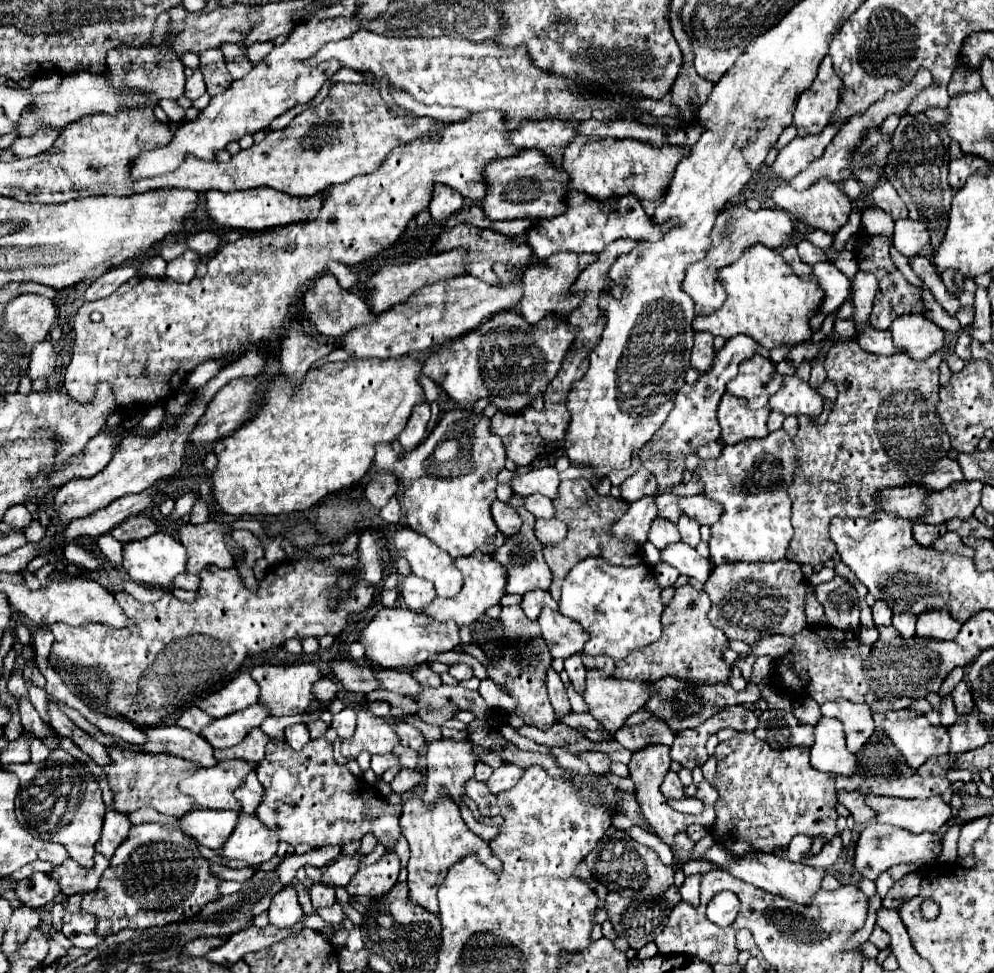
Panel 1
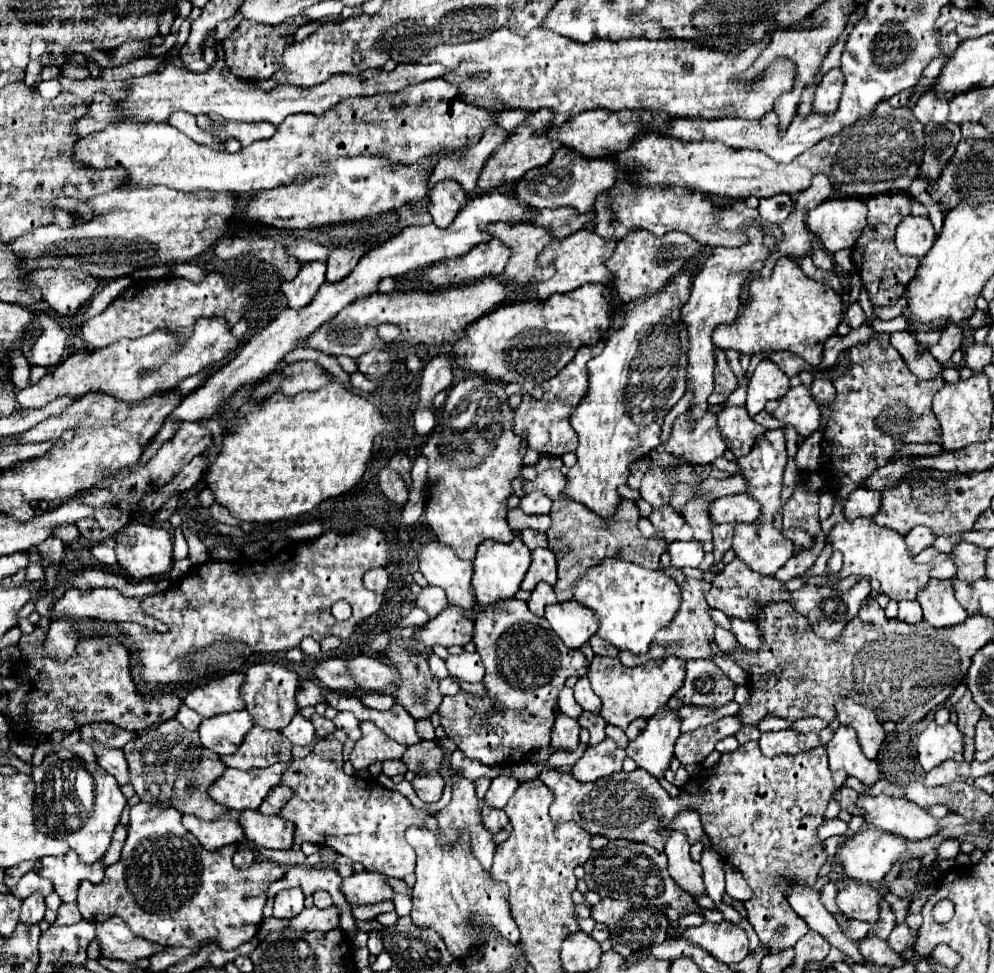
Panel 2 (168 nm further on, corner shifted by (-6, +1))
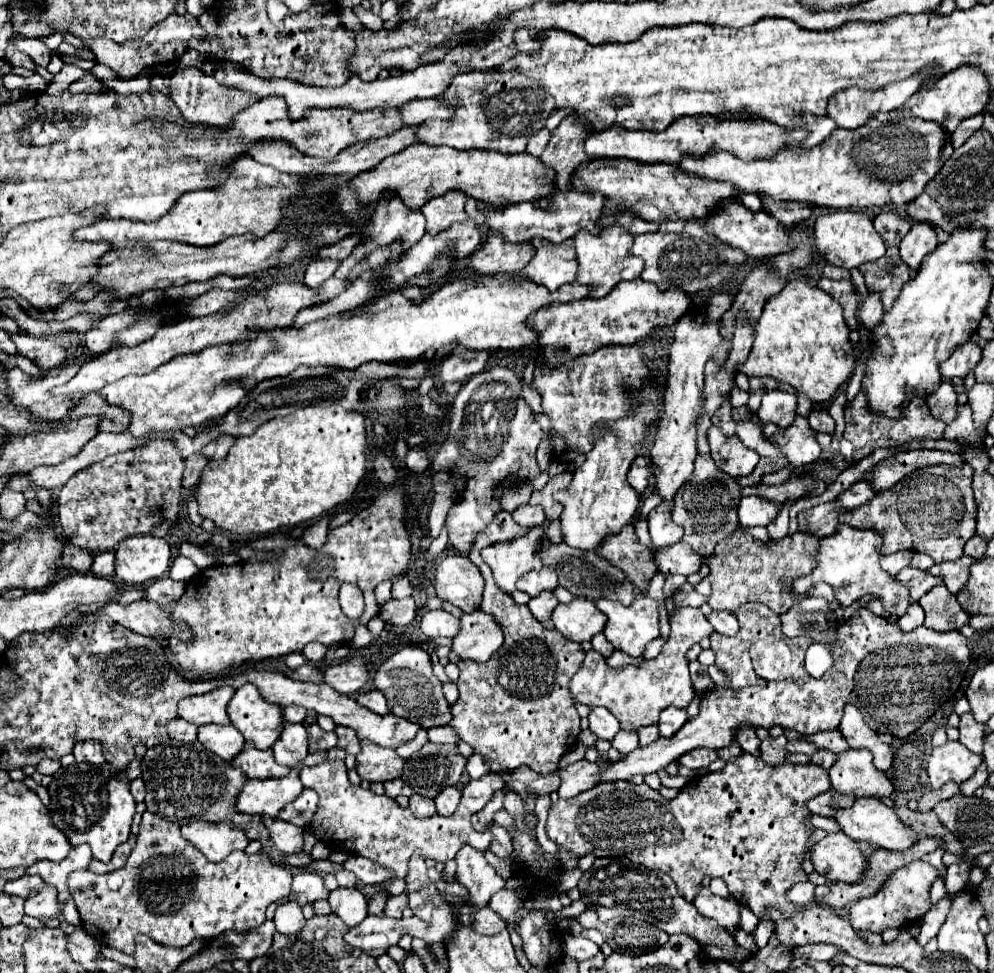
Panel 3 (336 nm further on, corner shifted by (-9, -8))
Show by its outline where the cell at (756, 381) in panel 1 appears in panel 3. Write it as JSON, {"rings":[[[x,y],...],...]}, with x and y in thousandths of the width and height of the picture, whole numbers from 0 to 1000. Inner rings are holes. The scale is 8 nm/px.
{"rings":[[[774,402],[768,406],[768,414],[764,420],[766,435],[780,435],[786,441],[792,441],[800,431],[802,406],[790,402]]]}

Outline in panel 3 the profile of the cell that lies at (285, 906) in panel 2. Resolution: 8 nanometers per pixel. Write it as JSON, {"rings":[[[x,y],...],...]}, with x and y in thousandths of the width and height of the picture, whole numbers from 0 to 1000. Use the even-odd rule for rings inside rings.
{"rings":[[[287,926],[277,936],[277,951],[279,957],[285,961],[295,961],[307,953],[307,942],[303,938],[303,932],[297,926]]]}

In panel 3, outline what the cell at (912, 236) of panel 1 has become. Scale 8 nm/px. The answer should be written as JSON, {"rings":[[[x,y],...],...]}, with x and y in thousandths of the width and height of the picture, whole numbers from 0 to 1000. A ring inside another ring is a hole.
{"rings":[[[919,229],[914,239],[906,246],[906,266],[916,274],[925,276],[931,262],[943,254],[941,233],[937,229]]]}

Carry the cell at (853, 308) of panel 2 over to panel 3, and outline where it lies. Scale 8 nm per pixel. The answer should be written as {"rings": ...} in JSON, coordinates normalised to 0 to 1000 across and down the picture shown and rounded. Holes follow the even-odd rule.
{"rings":[[[874,301],[872,307],[870,307],[870,309],[864,313],[864,318],[862,318],[864,330],[868,332],[870,338],[878,340],[880,334],[884,332],[884,328],[886,328],[886,324],[888,324],[888,316],[886,316],[886,305],[884,305],[884,301]]]}

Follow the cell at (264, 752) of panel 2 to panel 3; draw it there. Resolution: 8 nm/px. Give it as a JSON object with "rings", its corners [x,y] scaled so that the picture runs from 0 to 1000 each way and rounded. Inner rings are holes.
{"rings":[[[246,764],[244,772],[232,782],[234,788],[240,788],[248,794],[248,799],[253,801],[271,801],[271,799],[285,799],[289,797],[289,792],[293,792],[291,788],[285,788],[277,782],[275,772],[263,772],[257,770],[255,764]]]}

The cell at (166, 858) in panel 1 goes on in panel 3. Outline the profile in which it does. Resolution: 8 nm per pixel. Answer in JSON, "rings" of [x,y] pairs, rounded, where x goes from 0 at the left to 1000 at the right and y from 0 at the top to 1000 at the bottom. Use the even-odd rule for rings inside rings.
{"rings":[[[146,836],[142,844],[142,854],[138,858],[138,868],[122,893],[106,899],[77,893],[69,899],[67,910],[77,930],[84,955],[102,971],[134,982],[136,961],[150,961],[162,971],[186,973],[198,963],[218,965],[232,955],[251,957],[267,947],[267,934],[273,928],[291,922],[293,901],[295,897],[291,889],[281,889],[281,885],[263,875],[257,879],[236,875],[226,885],[212,887],[210,883],[204,883],[204,879],[200,879],[200,875],[196,875],[196,871],[192,871],[192,866],[182,860],[178,846],[154,836]]]}

